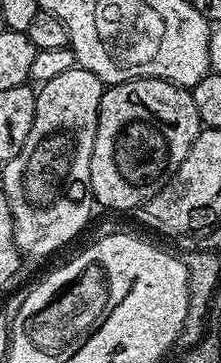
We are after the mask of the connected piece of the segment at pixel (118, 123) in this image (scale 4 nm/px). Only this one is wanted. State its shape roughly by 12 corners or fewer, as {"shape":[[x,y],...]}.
{"shape":[[107,86],[88,188],[143,206],[201,128],[185,86]]}

